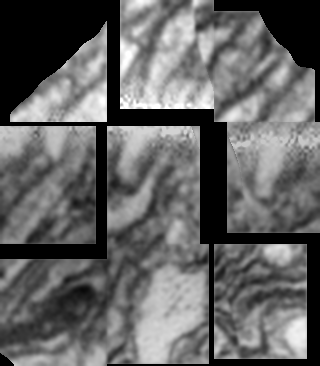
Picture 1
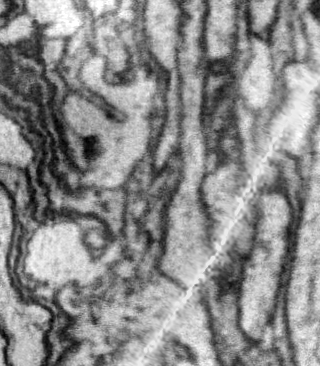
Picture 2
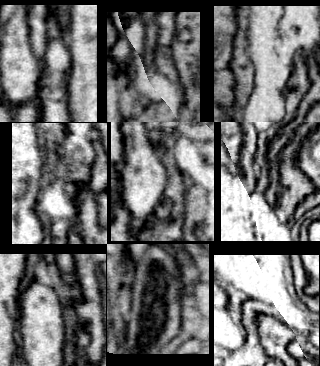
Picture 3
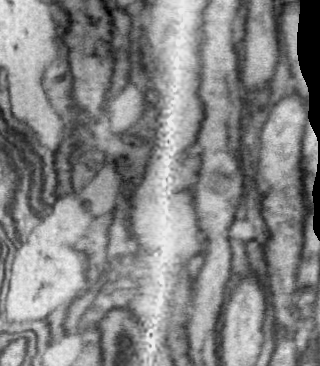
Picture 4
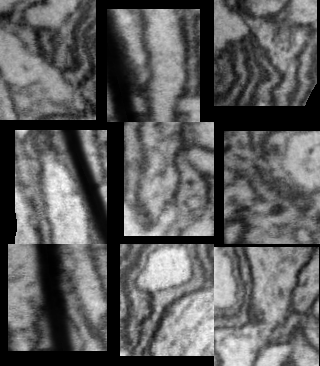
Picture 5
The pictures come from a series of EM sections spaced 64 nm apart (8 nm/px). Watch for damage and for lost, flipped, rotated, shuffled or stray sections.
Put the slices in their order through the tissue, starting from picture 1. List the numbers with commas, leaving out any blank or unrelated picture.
1, 3, 4, 5, 2

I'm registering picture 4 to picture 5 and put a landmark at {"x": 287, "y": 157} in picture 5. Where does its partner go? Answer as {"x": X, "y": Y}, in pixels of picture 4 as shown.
{"x": 78, "y": 274}

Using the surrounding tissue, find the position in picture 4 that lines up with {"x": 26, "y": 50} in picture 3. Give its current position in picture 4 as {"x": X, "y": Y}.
{"x": 247, "y": 70}

